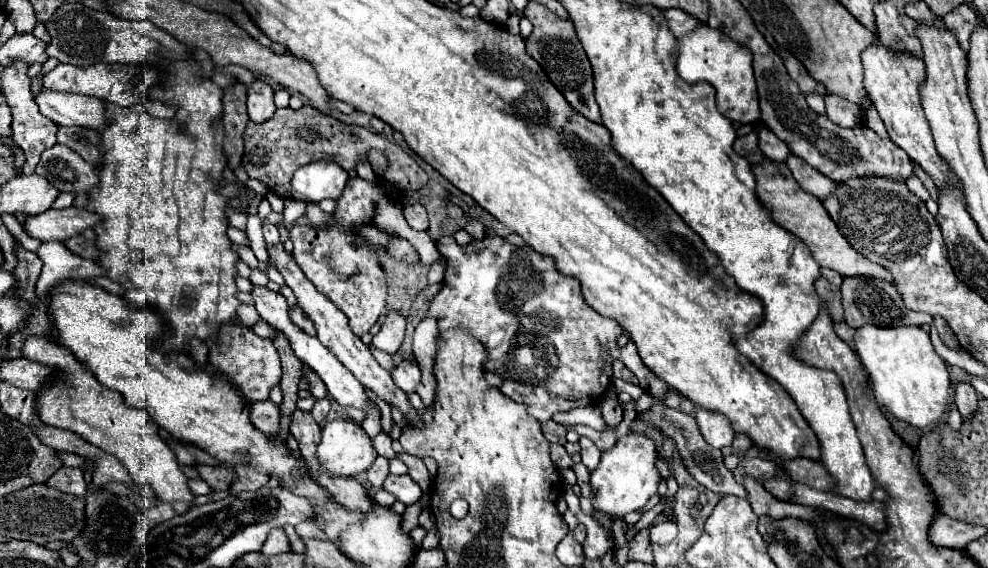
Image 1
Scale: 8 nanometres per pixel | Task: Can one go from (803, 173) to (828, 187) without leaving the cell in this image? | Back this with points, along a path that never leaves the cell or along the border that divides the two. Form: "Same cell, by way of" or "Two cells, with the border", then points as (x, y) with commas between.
Same cell, by way of (815, 176)

